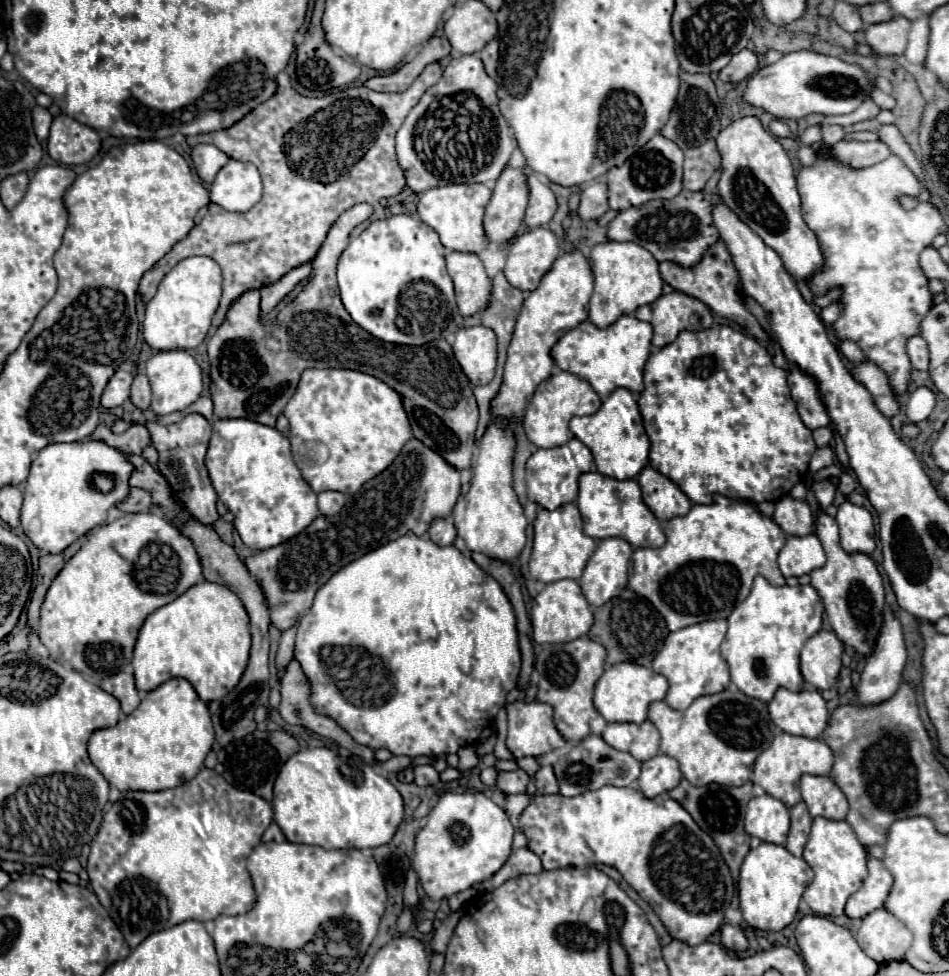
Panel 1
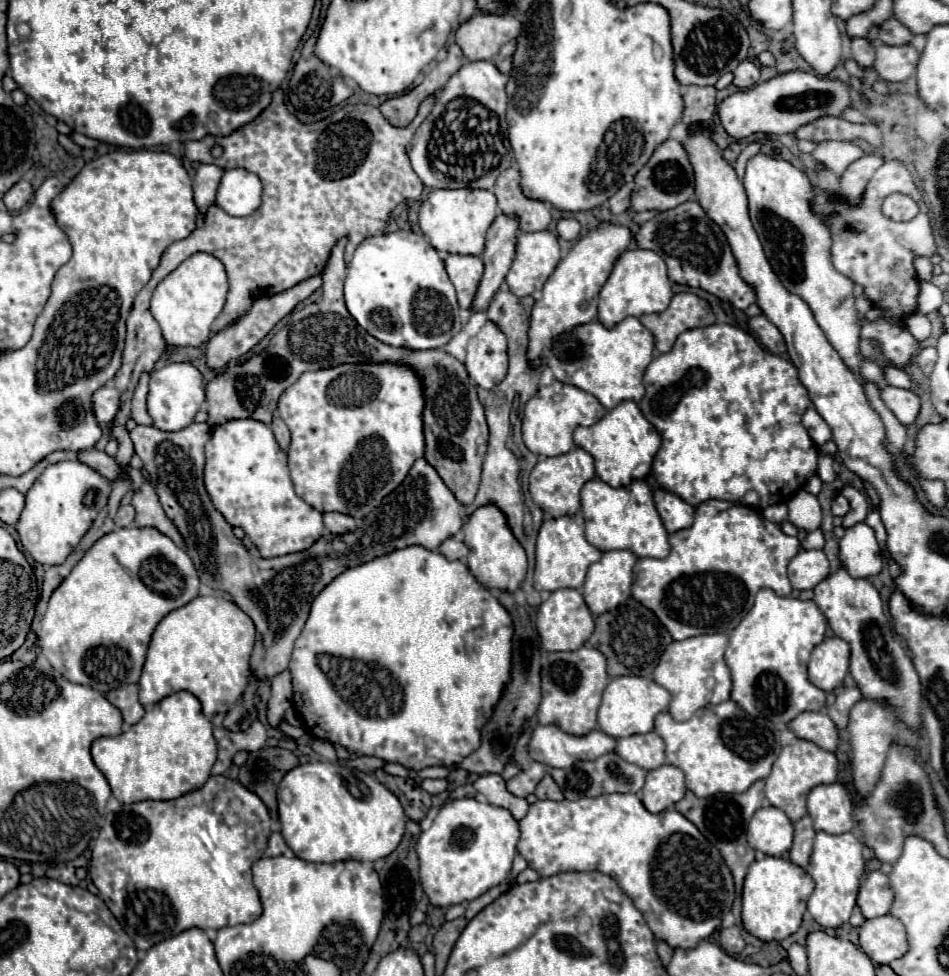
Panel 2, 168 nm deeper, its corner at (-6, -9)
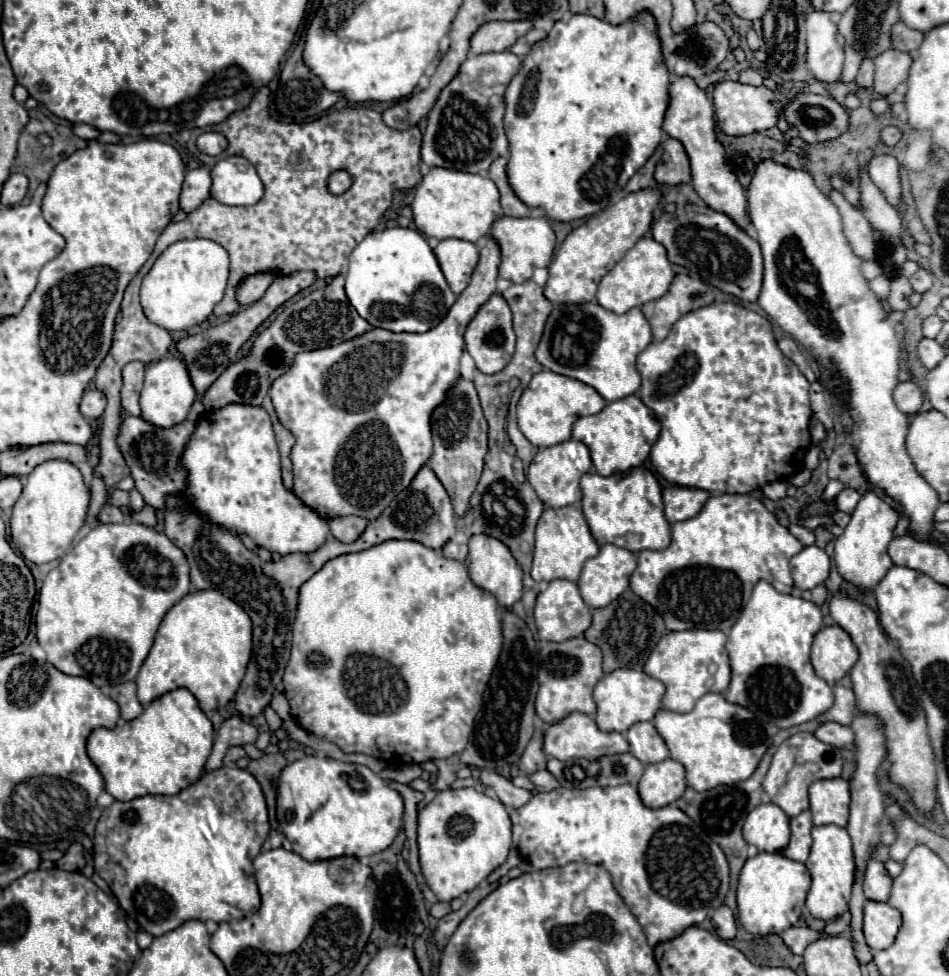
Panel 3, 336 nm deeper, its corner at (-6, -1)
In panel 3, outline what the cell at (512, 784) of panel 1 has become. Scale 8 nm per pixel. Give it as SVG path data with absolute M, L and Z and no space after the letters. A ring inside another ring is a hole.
M537 728L519 760L519 770L523 774L531 774L531 772L543 770L545 764L547 764L547 756L543 754L543 730Z

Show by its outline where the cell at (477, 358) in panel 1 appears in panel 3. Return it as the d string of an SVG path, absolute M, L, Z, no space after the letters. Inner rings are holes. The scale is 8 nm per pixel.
M497 292L491 294L491 298L477 310L473 320L469 322L463 338L465 338L467 352L471 354L471 358L475 360L477 368L483 374L495 374L495 372L503 370L507 366L507 360L511 360L511 356L515 352L515 332L513 332L511 310L509 310L507 300Z

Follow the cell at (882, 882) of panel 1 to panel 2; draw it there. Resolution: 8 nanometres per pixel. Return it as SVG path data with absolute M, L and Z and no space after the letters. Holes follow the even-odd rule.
M875 870L867 872L867 878L859 890L857 906L861 908L865 920L871 920L887 914L893 904L893 898L895 894L889 886L889 876L885 876L881 870Z

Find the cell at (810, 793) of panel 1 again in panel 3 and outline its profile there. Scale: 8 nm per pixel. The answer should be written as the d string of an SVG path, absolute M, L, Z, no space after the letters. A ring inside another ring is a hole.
M843 778L817 780L809 786L813 824L847 826L849 820L849 782Z

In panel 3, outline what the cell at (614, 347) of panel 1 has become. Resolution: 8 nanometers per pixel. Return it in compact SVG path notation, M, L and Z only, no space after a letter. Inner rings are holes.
M597 302L555 304L545 322L535 358L543 368L581 380L593 386L607 402L613 402L639 390L641 380L635 360L651 340L649 322L639 308L631 308L625 314L613 314L603 310Z

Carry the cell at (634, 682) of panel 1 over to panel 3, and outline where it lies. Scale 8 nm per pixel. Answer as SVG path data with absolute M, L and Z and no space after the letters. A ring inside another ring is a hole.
M617 668L615 672L605 674L593 690L593 700L597 704L595 722L603 732L627 732L627 728L635 722L653 720L653 716L661 708L663 694L665 694L663 682L647 676L645 672L637 672L631 668Z

